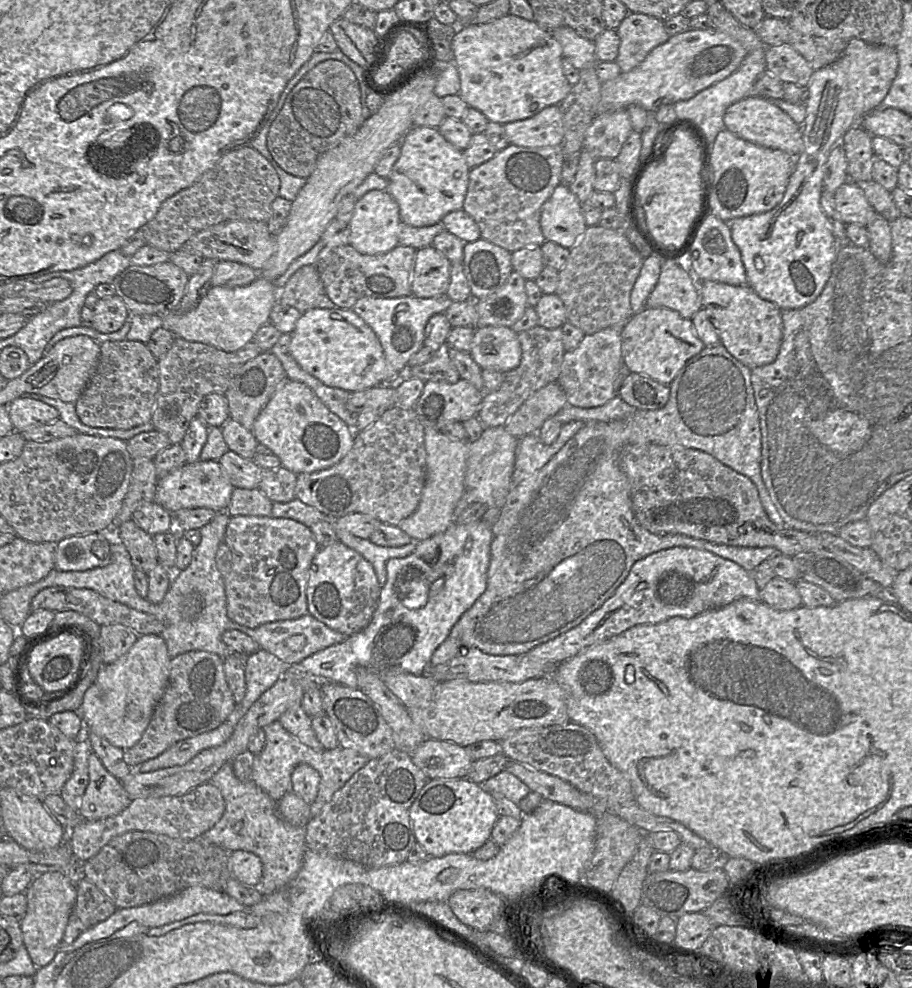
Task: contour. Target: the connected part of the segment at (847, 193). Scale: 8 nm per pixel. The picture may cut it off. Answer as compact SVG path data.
M852 181L843 183L835 192L836 210L845 224L859 224L866 226L874 208L865 197L864 192Z

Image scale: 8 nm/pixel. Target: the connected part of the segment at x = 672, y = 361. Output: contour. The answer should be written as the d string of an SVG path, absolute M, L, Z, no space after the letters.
M644 307L634 313L621 331L624 368L628 372L647 375L669 385L685 363L697 355L705 344L696 335L691 319L665 307Z

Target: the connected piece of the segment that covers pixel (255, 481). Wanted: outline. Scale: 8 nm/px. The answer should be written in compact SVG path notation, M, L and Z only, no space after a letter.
M229 450L218 462L234 488L258 488L262 468L256 465L253 459L243 458Z

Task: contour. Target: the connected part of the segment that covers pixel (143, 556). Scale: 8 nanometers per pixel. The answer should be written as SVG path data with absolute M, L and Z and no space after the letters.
M131 519L118 527L119 537L131 557L134 569L148 573L159 563L153 536L139 528Z

